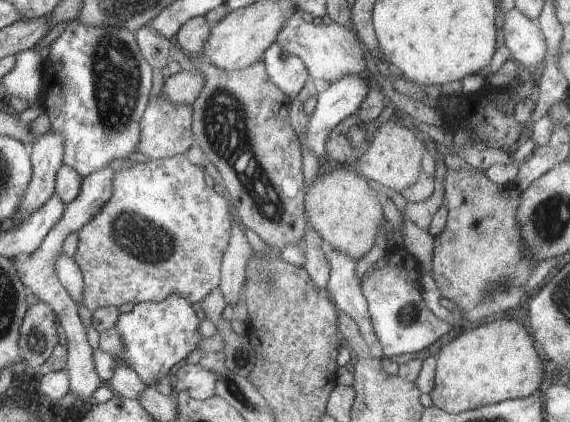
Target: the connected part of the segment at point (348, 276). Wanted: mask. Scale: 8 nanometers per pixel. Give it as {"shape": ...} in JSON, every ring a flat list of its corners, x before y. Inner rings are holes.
{"shape":[[326,247,325,250,331,270,325,288,329,297,338,312,346,313,356,322,358,330,367,342,371,353,376,358,382,359,384,357,383,348,376,336,369,306,356,274,357,262,340,251,334,251,329,247]]}

